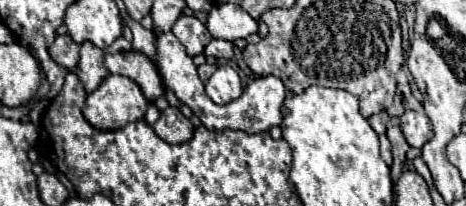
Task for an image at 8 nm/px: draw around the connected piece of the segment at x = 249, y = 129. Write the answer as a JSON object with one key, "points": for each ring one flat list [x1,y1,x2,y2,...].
{"points":[[160,31,160,33,154,33,154,37,156,37,156,59,154,59,154,63,158,67,158,73,160,73,166,89,174,91,174,95,182,103,186,103,194,111,194,115,200,117,200,121,206,129,214,129,214,131,240,129,246,133,260,133,260,131,268,131,272,125,282,123,286,89,278,77,274,77,274,75,258,77,246,85,244,93,236,101,232,101,228,105,216,105,204,93,204,83,200,81,200,77,196,73,196,65,192,63,192,59,184,51,182,43,172,35,172,31,166,31,166,33]]}

